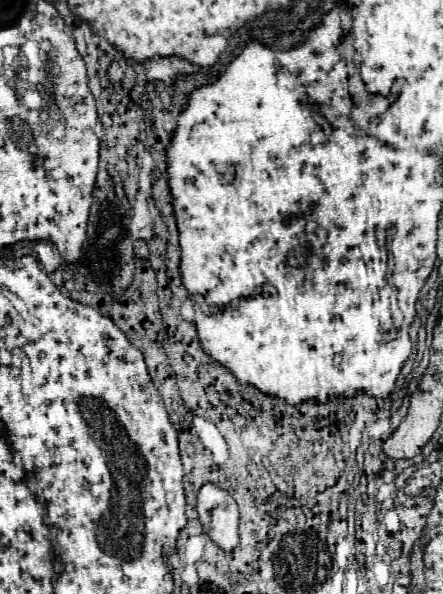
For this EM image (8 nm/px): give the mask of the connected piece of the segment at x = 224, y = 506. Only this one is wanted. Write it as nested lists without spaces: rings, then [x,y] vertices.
[[[204,484],[198,492],[196,512],[210,540],[224,554],[232,554],[238,546],[238,506],[232,494],[216,484]]]

